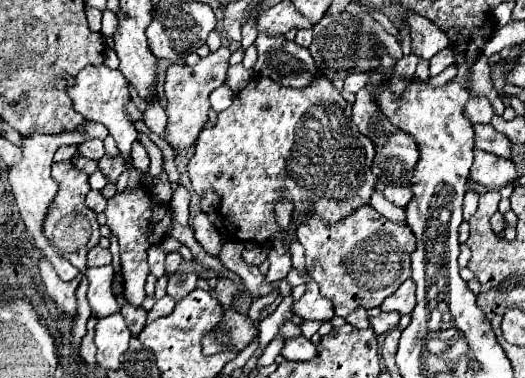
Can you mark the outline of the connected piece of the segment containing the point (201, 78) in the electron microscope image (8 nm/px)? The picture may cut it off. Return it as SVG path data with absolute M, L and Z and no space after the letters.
M219 47L215 53L201 59L197 65L173 63L167 67L165 81L163 81L163 91L165 91L165 99L167 99L165 141L171 145L173 151L189 149L191 145L195 145L203 125L207 123L207 113L211 109L209 95L211 95L211 91L215 91L217 87L223 85L227 69L229 69L229 57L231 57L231 51L227 47Z

